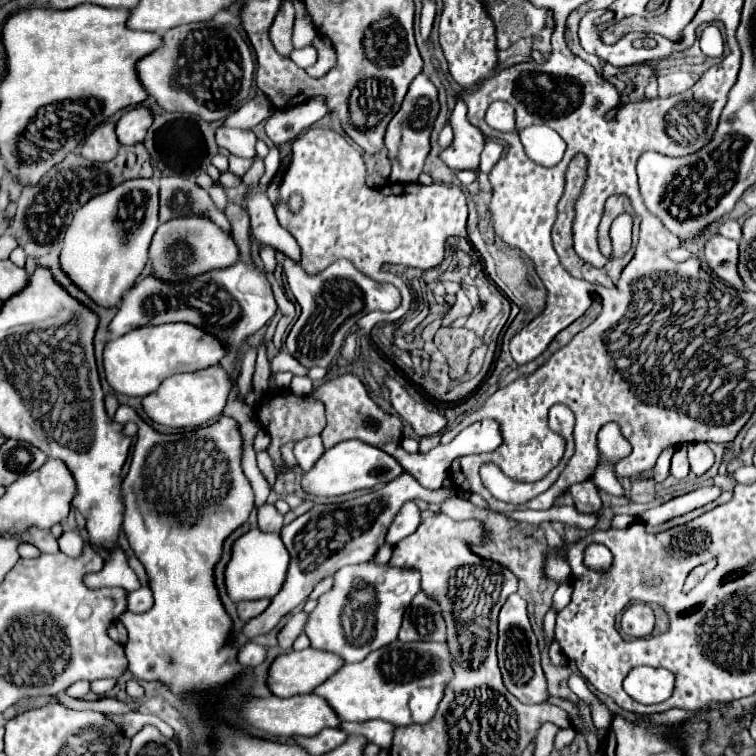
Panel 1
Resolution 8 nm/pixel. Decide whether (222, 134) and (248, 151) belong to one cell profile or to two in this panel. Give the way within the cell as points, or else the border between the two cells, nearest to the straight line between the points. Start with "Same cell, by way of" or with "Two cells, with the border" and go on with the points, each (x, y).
Same cell, by way of (221, 138)

